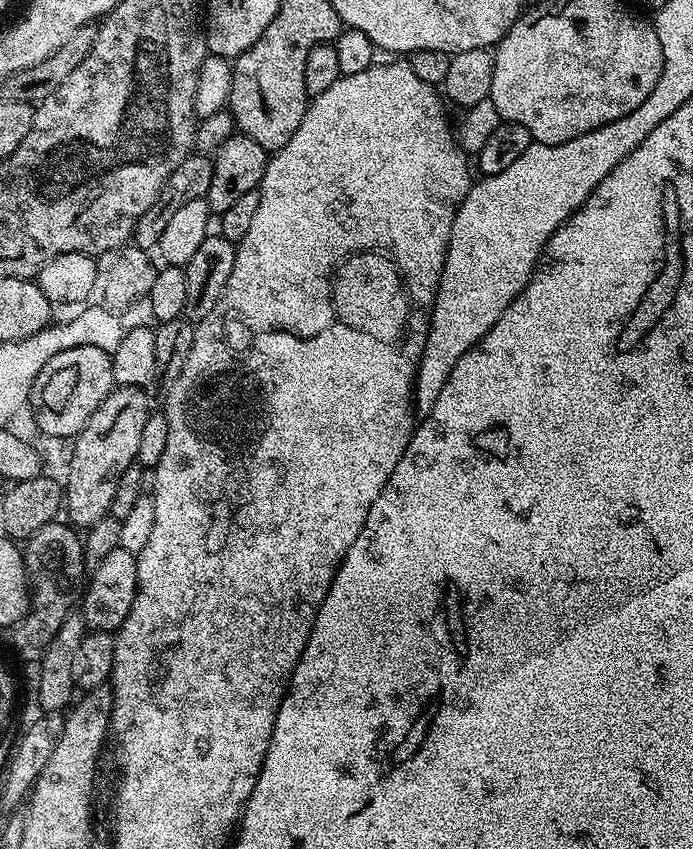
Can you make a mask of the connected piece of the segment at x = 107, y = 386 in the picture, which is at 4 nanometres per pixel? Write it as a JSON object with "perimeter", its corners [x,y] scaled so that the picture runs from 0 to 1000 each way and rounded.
{"perimeter":[[[107,408],[107,412],[78,417],[78,422],[61,431],[55,445],[49,445],[43,485],[46,481],[53,506],[63,514],[110,515],[163,456],[160,418],[141,412],[141,408]]]}

